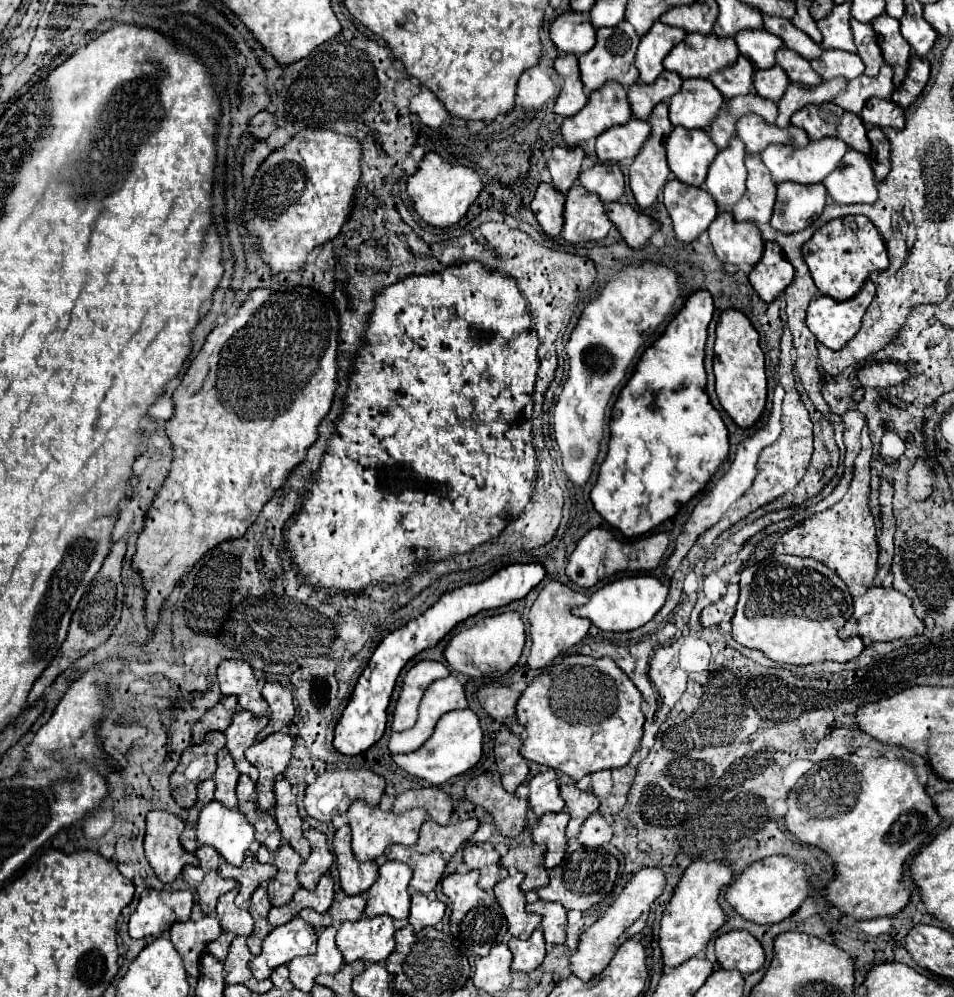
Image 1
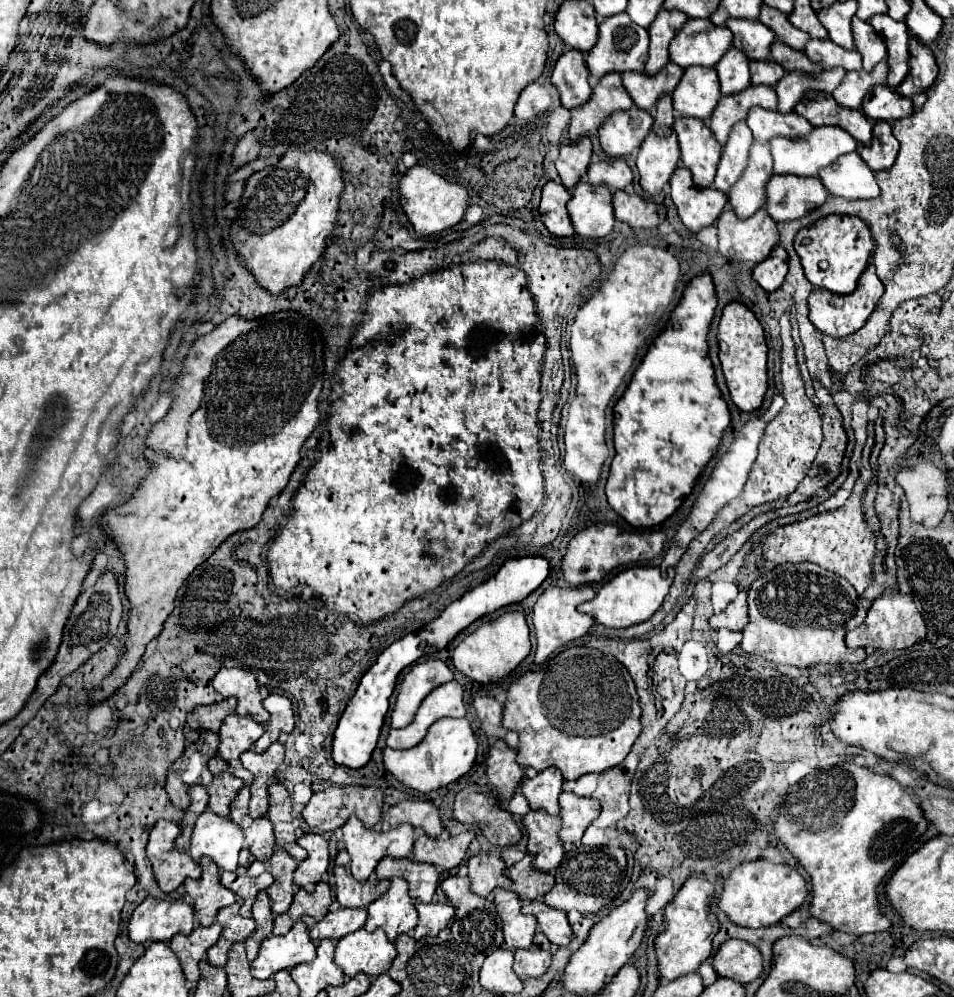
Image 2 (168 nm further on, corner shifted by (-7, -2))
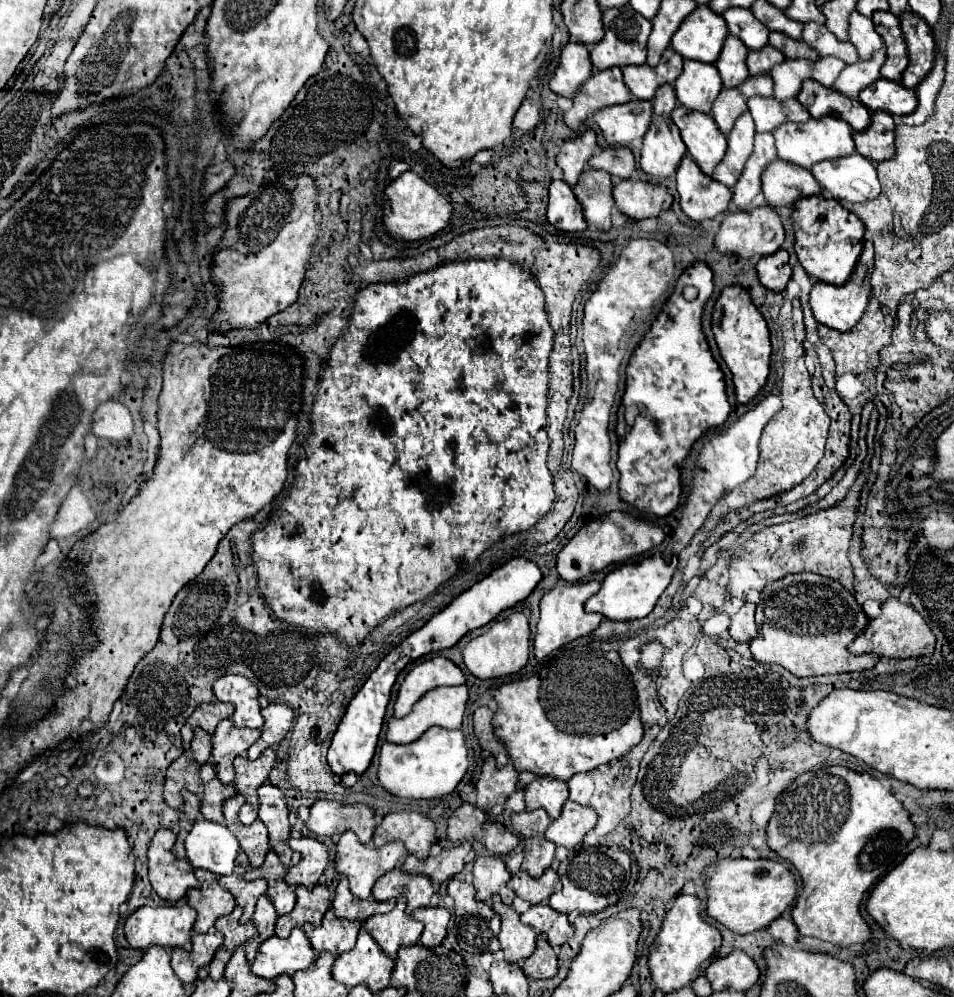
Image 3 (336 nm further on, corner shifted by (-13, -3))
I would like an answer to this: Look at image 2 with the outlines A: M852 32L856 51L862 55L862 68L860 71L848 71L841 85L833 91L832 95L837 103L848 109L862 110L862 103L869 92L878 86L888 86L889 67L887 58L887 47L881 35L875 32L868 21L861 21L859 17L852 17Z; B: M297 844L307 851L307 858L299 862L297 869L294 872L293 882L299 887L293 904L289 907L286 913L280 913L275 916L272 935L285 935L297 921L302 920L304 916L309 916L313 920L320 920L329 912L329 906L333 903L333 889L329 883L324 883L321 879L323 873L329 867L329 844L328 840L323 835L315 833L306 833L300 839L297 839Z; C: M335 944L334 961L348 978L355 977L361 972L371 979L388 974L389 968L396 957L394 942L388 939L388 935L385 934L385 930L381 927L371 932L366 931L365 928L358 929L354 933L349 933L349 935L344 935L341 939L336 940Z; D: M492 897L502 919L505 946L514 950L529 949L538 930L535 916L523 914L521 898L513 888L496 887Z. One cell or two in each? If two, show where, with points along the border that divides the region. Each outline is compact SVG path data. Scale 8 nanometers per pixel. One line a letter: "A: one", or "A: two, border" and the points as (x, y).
A: two, border (885, 59), (883, 58), (870, 71), (862, 69)
B: two, border (321, 881), (315, 886), (313, 891), (299, 888)
C: one
D: one

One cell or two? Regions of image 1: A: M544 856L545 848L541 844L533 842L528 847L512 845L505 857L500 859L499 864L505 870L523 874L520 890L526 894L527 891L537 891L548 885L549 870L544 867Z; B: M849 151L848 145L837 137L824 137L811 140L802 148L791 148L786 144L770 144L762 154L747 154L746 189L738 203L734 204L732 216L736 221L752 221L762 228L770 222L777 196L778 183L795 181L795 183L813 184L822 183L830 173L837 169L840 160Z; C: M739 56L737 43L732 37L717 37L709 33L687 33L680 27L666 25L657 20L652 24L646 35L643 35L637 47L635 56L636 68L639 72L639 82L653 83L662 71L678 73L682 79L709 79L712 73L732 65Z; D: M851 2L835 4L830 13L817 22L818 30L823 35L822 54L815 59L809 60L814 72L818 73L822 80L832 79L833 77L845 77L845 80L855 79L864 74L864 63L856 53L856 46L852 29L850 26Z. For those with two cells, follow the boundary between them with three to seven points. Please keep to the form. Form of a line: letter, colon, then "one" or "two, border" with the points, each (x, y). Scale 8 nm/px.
A: one
B: two, border (761, 154), (761, 160), (776, 184)
C: two, border (687, 33), (663, 58), (662, 64), (665, 69)
D: two, border (823, 49), (840, 48), (855, 53)

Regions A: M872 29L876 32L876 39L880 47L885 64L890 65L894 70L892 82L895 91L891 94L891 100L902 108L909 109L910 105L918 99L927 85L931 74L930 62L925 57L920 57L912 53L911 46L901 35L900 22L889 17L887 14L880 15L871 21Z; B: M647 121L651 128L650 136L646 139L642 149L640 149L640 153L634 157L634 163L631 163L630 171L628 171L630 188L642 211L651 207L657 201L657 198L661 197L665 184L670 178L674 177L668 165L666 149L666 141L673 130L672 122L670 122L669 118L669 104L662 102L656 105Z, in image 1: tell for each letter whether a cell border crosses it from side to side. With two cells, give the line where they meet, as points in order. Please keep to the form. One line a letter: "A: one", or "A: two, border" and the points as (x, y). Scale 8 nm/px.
A: two, border (912, 53), (909, 56), (905, 74), (895, 88)
B: one

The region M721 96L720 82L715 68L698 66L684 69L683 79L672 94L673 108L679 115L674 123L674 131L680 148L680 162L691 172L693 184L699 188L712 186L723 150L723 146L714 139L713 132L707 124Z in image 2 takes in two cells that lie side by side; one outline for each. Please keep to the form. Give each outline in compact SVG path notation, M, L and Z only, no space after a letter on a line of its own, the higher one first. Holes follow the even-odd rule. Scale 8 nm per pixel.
M689 67L672 94L672 105L679 116L694 117L703 122L719 104L722 92L715 68Z
M678 116L674 131L680 148L680 162L691 172L693 184L711 187L717 174L723 146L714 139L707 122L694 117Z

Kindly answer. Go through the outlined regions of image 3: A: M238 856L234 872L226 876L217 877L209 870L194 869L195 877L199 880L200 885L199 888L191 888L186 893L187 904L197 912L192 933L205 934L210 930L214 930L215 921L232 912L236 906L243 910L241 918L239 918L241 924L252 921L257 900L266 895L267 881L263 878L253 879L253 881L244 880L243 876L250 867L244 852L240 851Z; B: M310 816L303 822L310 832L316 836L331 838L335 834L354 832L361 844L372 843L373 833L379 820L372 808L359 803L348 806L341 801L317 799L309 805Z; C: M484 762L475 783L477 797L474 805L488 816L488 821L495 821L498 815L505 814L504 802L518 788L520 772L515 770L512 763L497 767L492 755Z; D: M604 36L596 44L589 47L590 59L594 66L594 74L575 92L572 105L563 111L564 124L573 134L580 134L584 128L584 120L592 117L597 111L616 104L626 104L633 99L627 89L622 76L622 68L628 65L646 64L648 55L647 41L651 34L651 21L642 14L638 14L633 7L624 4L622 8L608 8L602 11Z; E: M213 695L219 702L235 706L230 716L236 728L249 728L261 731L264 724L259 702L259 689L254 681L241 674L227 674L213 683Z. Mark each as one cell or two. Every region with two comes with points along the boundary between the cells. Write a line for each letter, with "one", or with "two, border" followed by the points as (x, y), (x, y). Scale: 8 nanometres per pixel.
A: two, border (218, 877), (218, 883), (230, 893), (236, 905)
B: one
C: one
D: two, border (621, 69), (614, 65), (605, 69), (595, 70)
E: one

